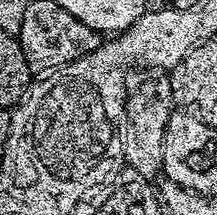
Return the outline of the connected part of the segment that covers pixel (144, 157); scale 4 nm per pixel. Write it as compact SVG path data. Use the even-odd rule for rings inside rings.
M169 77L146 78L138 87L131 89L125 97L125 109L120 119L118 136L123 144L123 160L140 176L148 179L155 177L162 169L162 145L164 132L175 109Z

